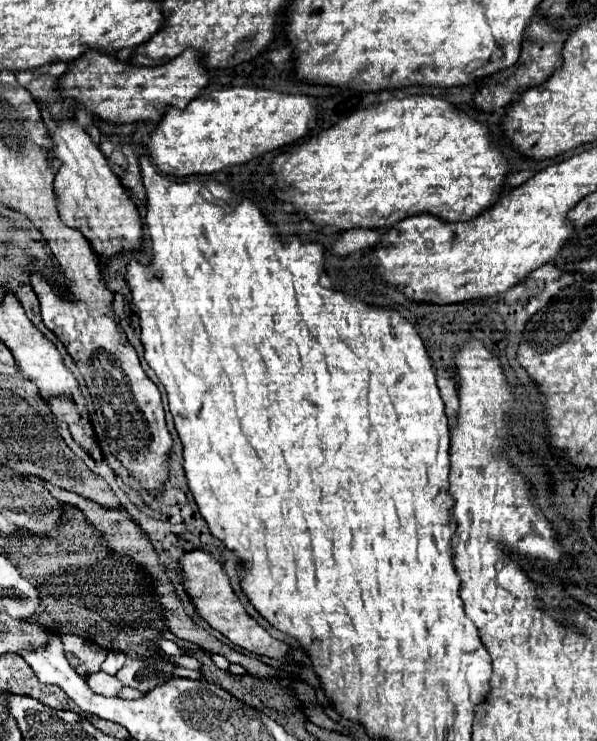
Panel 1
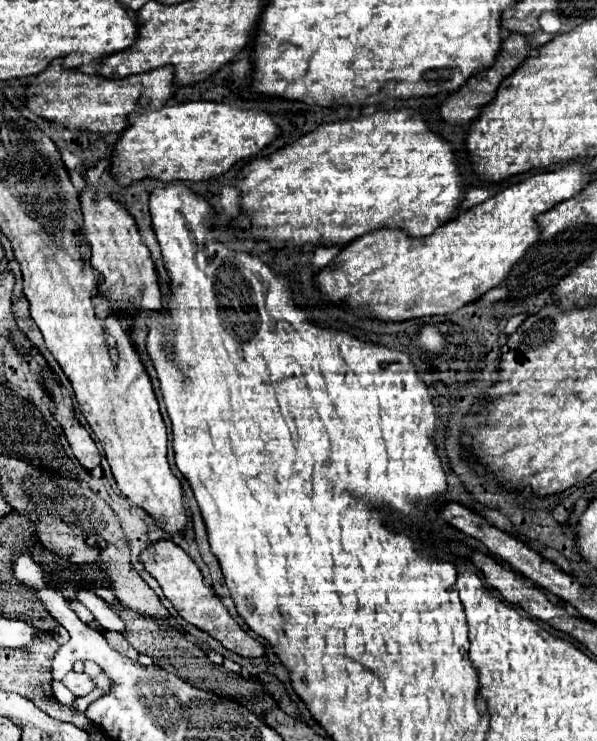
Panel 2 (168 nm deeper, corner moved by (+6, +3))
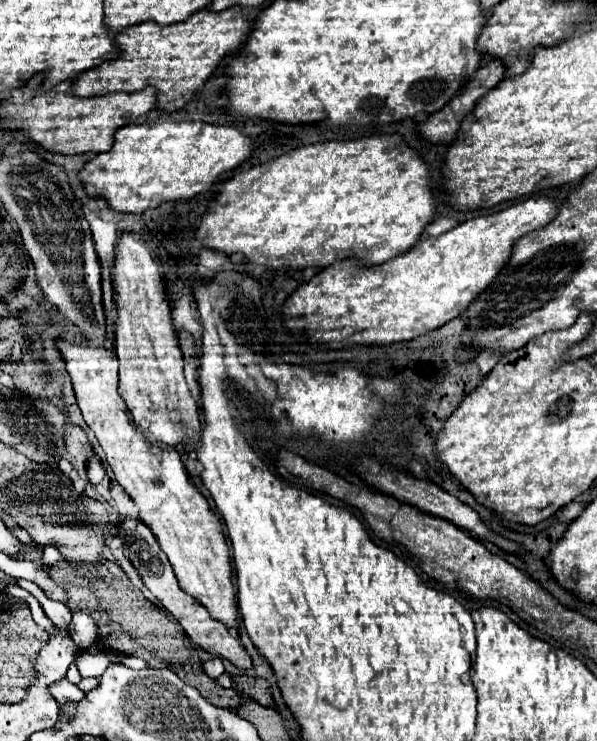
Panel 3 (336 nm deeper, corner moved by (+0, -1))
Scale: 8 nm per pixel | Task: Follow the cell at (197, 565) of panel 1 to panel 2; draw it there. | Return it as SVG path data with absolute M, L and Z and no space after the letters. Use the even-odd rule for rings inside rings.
M161 540L153 546L149 546L143 556L141 562L145 564L147 572L161 584L163 594L171 600L171 604L175 606L175 610L193 626L205 630L207 634L211 634L215 640L219 640L227 650L241 654L245 658L257 658L265 654L265 646L261 642L257 642L255 638L251 638L237 622L235 618L229 614L229 610L225 608L223 600L213 592L211 586L205 584L201 570L197 568L197 564L189 558L189 554L177 546L171 540Z

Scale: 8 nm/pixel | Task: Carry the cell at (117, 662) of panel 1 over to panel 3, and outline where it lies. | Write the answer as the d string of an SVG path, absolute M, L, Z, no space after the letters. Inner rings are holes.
M83 652L77 660L77 670L83 678L87 676L95 676L101 678L101 674L107 670L107 666L111 664L111 660L103 654L103 652Z

